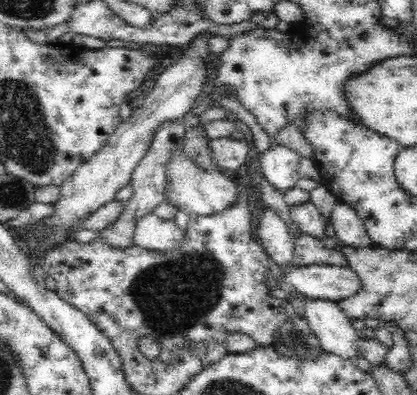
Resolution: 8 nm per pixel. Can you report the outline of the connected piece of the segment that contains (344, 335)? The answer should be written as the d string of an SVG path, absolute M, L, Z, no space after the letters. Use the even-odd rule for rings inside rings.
M304 299L305 313L309 328L314 332L320 348L327 353L338 355L356 362L361 356L359 335L336 301Z

